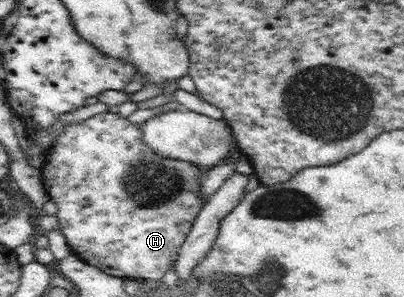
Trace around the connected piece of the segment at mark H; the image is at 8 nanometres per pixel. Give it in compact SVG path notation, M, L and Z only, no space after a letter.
M109 111L63 126L45 155L43 186L57 204L59 229L72 252L111 276L140 281L162 279L169 265L176 263L179 249L205 205L198 165L159 156L145 144L139 126Z

